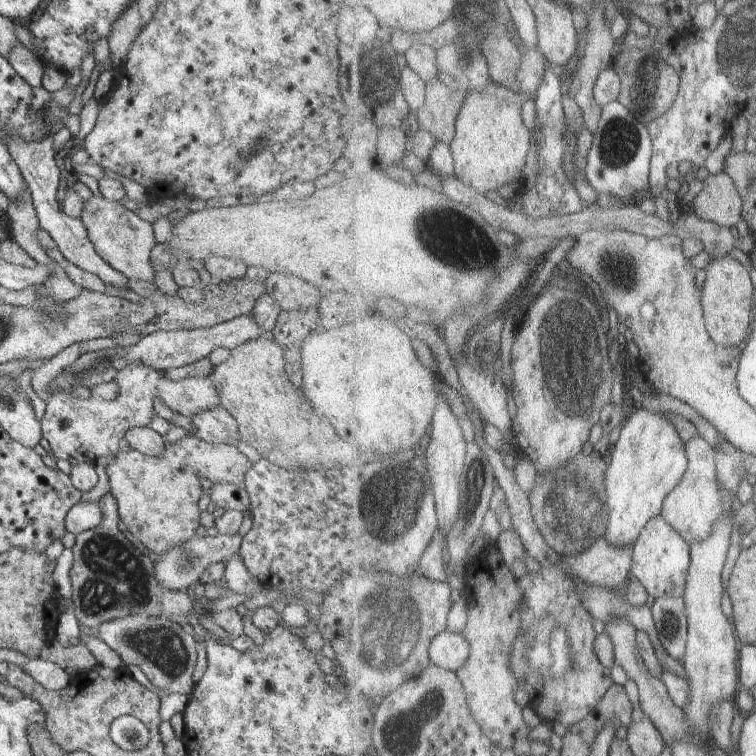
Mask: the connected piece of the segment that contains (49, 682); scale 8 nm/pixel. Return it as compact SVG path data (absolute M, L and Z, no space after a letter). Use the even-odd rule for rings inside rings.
M41 658L28 660L21 667L24 671L30 673L36 682L51 691L63 690L72 679L60 665Z

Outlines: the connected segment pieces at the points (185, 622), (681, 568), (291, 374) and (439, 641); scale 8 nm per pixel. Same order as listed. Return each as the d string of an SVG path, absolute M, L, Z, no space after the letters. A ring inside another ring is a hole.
M108 514L98 527L92 530L81 532L76 535L75 545L71 548L73 552L73 563L70 569L71 587L73 590L71 600L73 602L75 615L79 624L84 626L81 634L88 635L88 628L99 628L106 621L119 619L128 615L150 615L166 617L181 624L186 630L190 626L198 626L198 611L194 608L193 594L182 590L168 590L158 584L155 579L155 564L136 549L130 541L126 540L124 534L118 530L118 516Z
M662 514L651 520L635 546L632 578L638 578L657 600L660 597L685 598L693 565L693 544Z
M308 308L306 311L282 310L271 330L274 341L285 354L287 376L294 386L302 384L301 343L312 330L316 330L320 322L317 308Z
M450 630L440 633L431 646L433 662L458 672L471 659L473 646L463 633Z

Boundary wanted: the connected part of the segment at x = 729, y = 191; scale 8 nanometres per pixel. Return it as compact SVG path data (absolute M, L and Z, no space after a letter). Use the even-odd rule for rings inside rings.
M730 173L710 175L693 202L695 213L721 225L736 226L745 215L745 198Z

